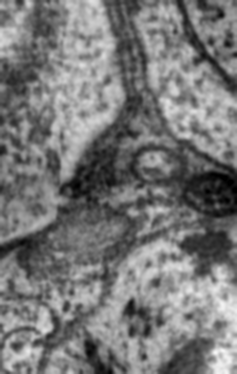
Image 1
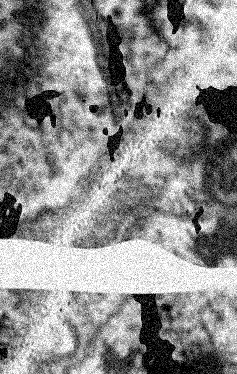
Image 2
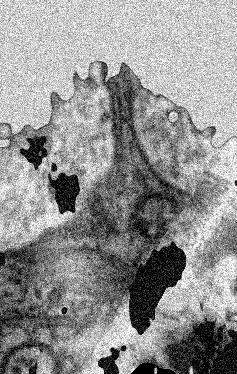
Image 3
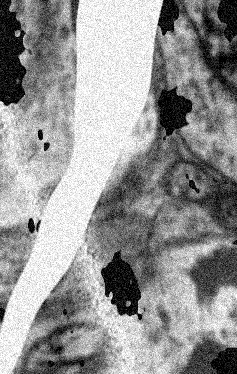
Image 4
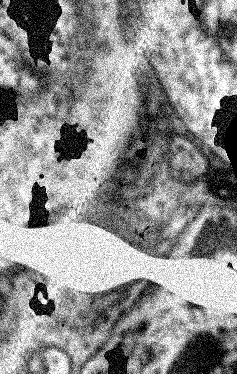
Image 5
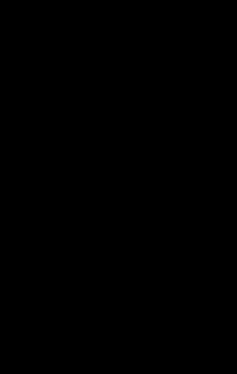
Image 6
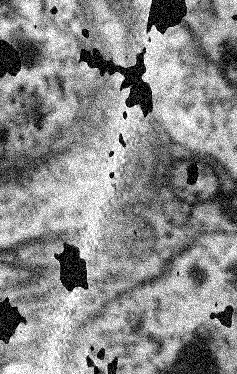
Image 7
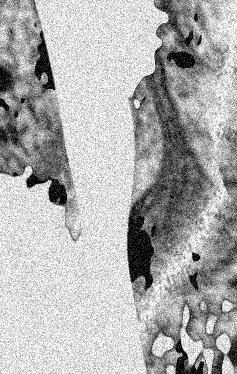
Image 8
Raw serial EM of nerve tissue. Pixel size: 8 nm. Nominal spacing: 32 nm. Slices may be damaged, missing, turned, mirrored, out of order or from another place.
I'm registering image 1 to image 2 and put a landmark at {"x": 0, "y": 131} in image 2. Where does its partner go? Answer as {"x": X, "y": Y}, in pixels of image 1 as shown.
{"x": 6, "y": 147}

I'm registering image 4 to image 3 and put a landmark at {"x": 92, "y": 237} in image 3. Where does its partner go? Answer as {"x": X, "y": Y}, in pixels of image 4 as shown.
{"x": 118, "y": 203}

